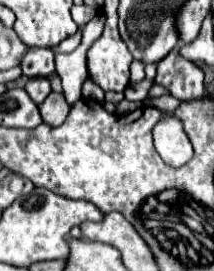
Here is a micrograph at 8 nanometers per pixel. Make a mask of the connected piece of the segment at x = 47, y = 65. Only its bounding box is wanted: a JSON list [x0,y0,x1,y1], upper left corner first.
[20,47,54,77]

